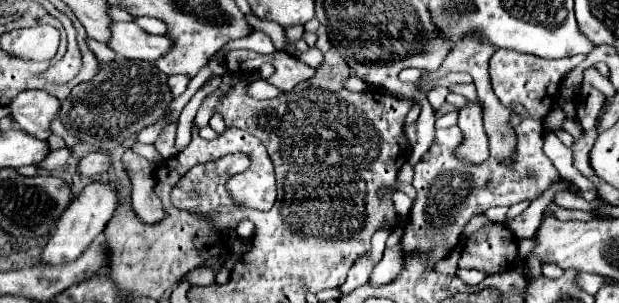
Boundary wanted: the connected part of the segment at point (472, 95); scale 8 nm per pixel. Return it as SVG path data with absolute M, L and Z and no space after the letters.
M469 83L469 85L451 85L449 91L451 91L451 93L459 93L459 95L463 95L465 99L477 101L477 93L475 93L475 85L473 85L473 83Z

